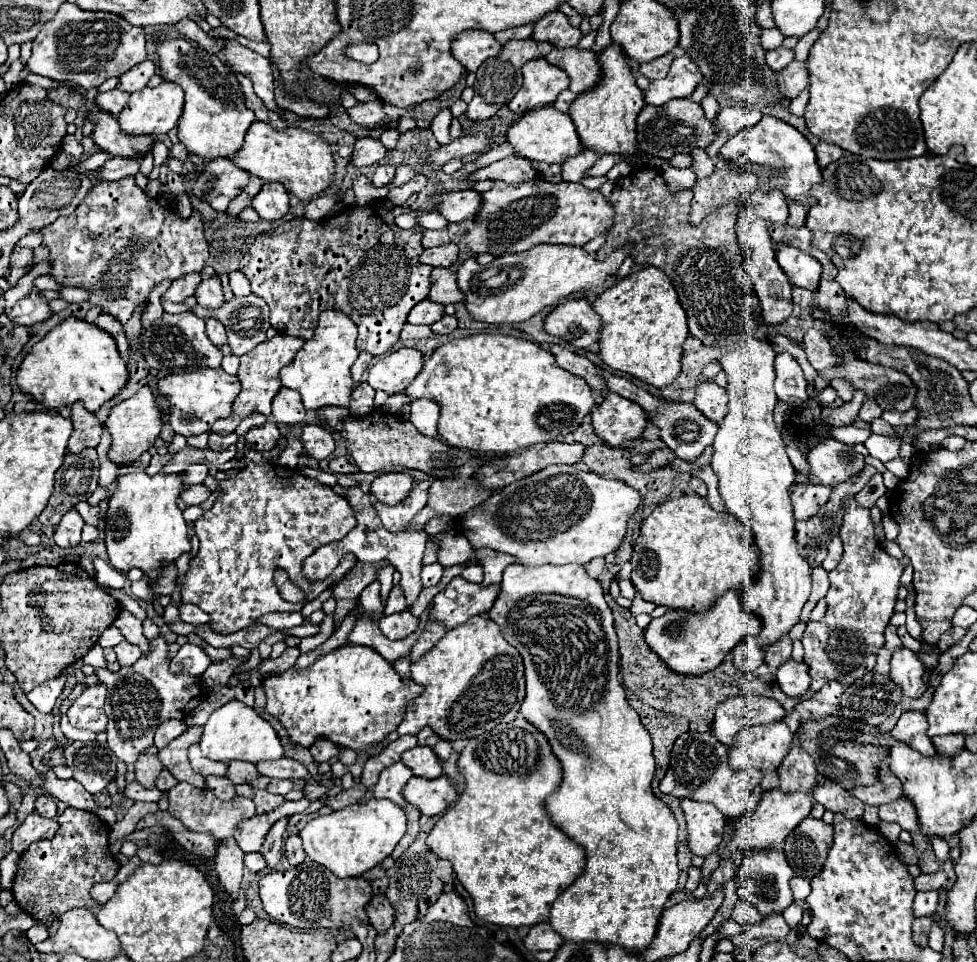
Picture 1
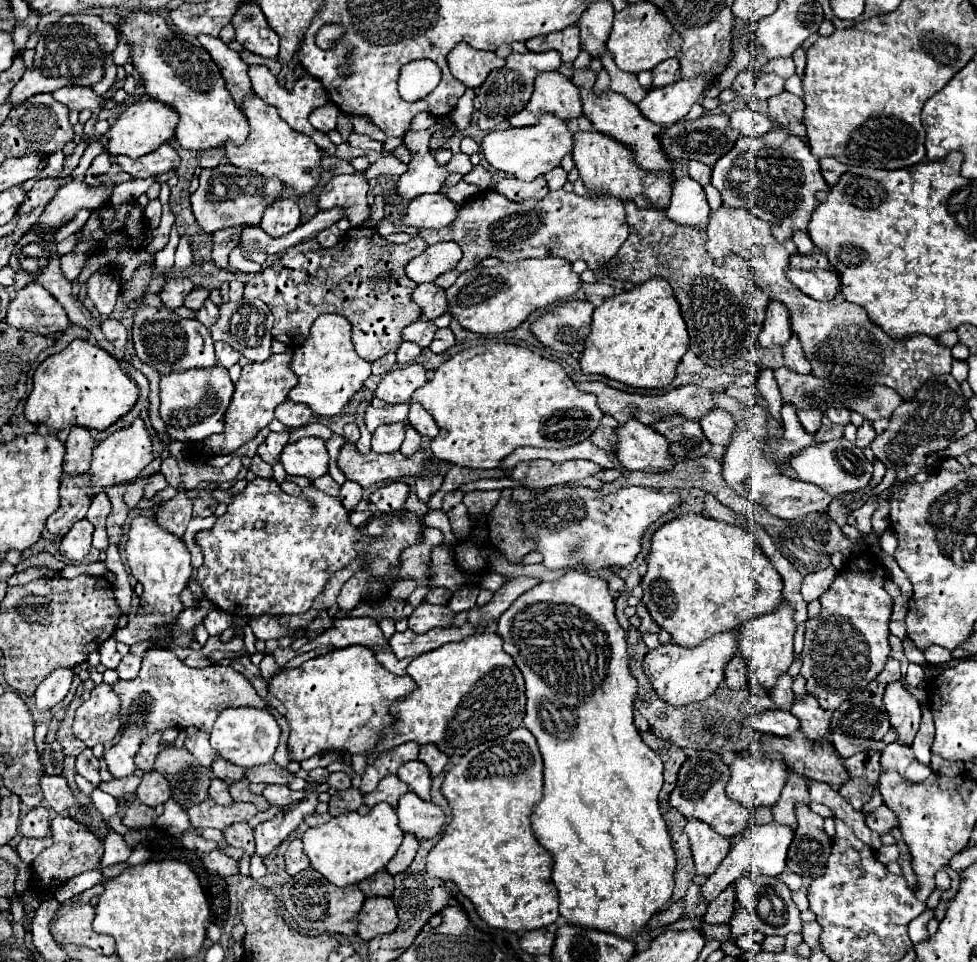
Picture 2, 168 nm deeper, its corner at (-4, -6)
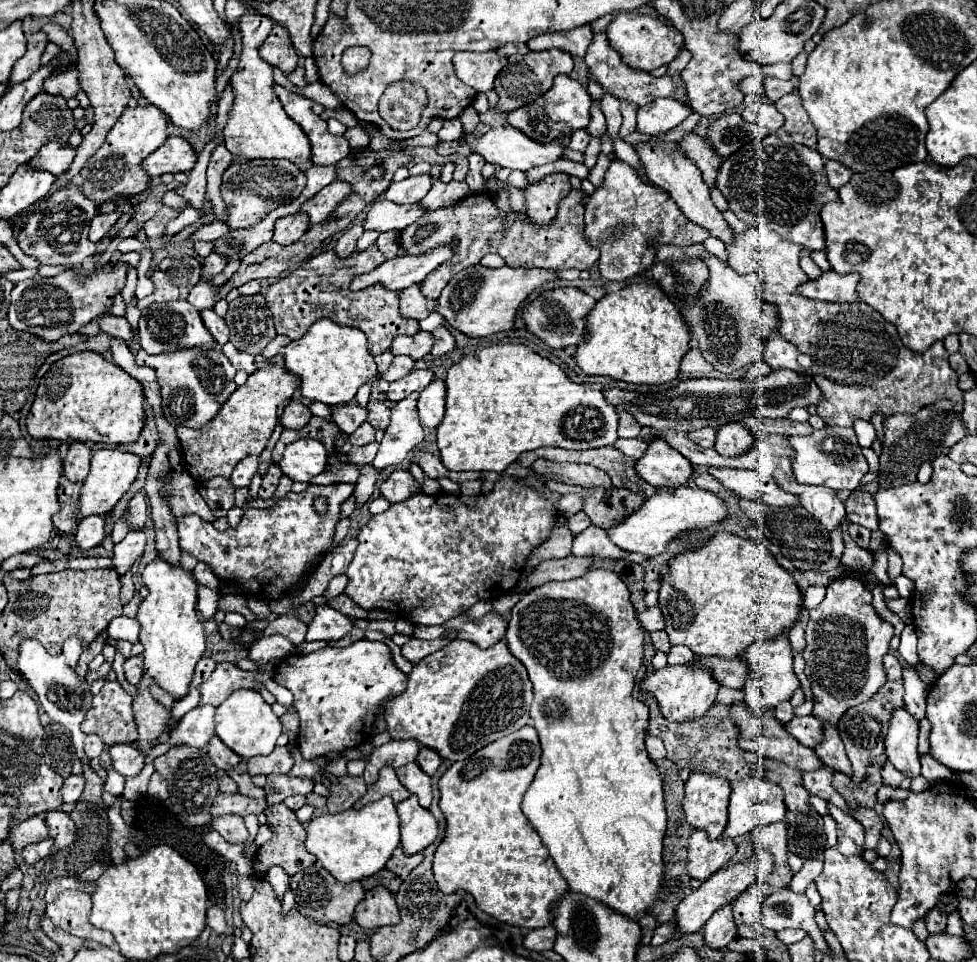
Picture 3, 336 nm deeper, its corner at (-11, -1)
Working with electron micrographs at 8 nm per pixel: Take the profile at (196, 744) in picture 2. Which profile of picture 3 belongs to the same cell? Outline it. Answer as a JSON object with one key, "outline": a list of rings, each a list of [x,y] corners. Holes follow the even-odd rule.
{"outline":[[[198,705],[196,709],[188,711],[180,725],[176,725],[170,733],[170,741],[153,747],[145,758],[145,763],[152,763],[154,759],[176,745],[190,745],[198,749],[206,749],[208,739],[214,735],[214,705]]]}

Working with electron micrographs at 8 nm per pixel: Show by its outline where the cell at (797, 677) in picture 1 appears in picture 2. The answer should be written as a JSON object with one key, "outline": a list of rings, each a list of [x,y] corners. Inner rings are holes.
{"outline":[[[803,694],[803,696],[795,696],[793,706],[791,706],[791,714],[799,718],[801,728],[805,732],[805,736],[809,736],[809,740],[821,740],[827,736],[829,730],[829,714],[827,710],[823,710],[817,700],[811,694]]]}

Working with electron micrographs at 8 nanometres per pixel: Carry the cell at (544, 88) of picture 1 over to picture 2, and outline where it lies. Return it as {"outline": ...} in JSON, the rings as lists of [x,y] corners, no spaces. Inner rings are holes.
{"outline":[[[541,72],[535,78],[535,90],[529,104],[517,116],[511,116],[509,124],[529,126],[535,124],[545,112],[551,112],[561,120],[581,114],[579,88],[559,72]]]}

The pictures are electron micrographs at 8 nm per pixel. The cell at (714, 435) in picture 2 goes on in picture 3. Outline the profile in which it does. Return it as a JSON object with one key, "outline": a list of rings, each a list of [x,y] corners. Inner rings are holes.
{"outline":[[[728,425],[718,429],[716,445],[714,449],[724,457],[740,457],[748,451],[748,447],[754,443],[752,433],[744,425]]]}

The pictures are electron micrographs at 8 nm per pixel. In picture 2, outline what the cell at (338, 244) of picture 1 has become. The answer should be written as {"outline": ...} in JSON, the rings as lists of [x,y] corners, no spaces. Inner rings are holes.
{"outline":[[[353,226],[333,248],[321,248],[317,240],[305,240],[287,248],[269,268],[251,274],[245,284],[247,300],[263,300],[273,316],[273,338],[287,348],[297,348],[309,338],[311,324],[321,314],[341,314],[353,326],[357,354],[373,362],[387,352],[395,352],[407,324],[421,318],[421,308],[411,300],[417,282],[405,276],[405,264],[427,248],[421,236],[407,244],[387,242],[375,226]]]}

